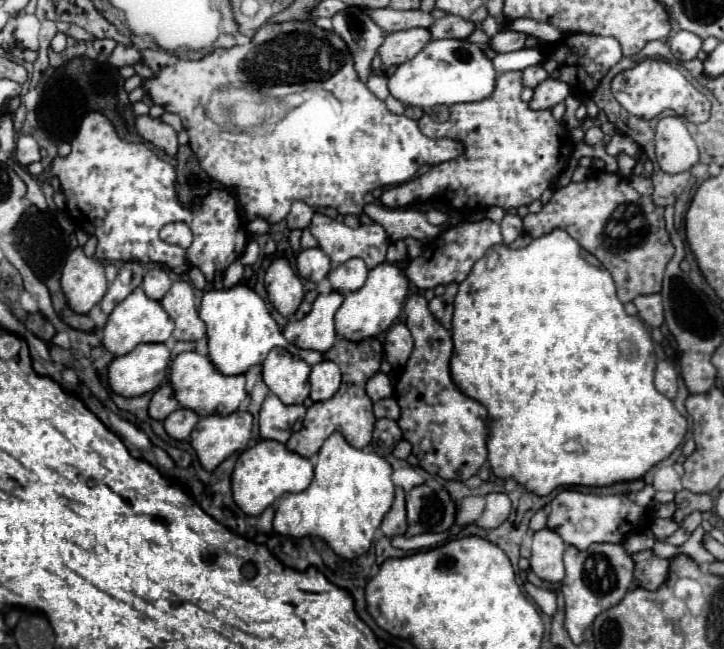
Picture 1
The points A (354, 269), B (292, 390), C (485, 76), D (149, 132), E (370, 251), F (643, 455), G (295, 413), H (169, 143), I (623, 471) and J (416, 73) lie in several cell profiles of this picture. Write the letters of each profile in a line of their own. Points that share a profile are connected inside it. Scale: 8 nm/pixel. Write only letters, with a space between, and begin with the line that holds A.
A
B
C J
D H
E
F I
G

